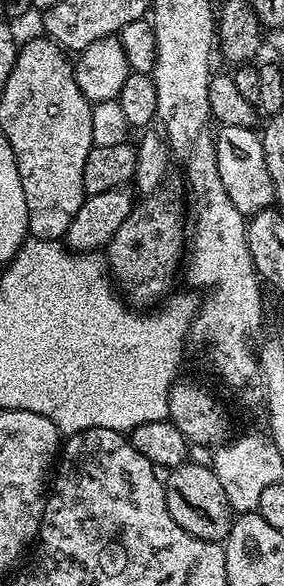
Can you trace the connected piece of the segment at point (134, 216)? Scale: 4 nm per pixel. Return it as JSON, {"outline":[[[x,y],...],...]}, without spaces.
{"outline":[[[155,193],[143,198],[130,212],[129,217],[116,229],[112,241],[105,248],[104,254],[108,270],[116,284],[117,290],[124,296],[127,304],[138,309],[146,309],[149,303],[162,299],[174,283],[174,274],[179,274],[180,264],[184,259],[184,239],[182,243],[182,207],[174,199],[163,193]]]}

